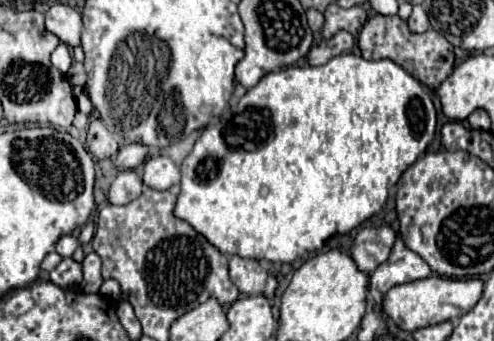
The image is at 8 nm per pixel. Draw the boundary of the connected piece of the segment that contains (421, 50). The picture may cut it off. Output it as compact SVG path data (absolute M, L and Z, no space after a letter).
M373 16L371 20L365 22L363 30L357 36L357 44L361 50L361 56L367 60L383 60L389 58L397 64L401 64L409 74L417 76L421 84L431 88L435 94L439 90L439 84L451 76L455 70L455 54L453 46L433 28L429 28L425 34L411 34L407 24L399 16Z

